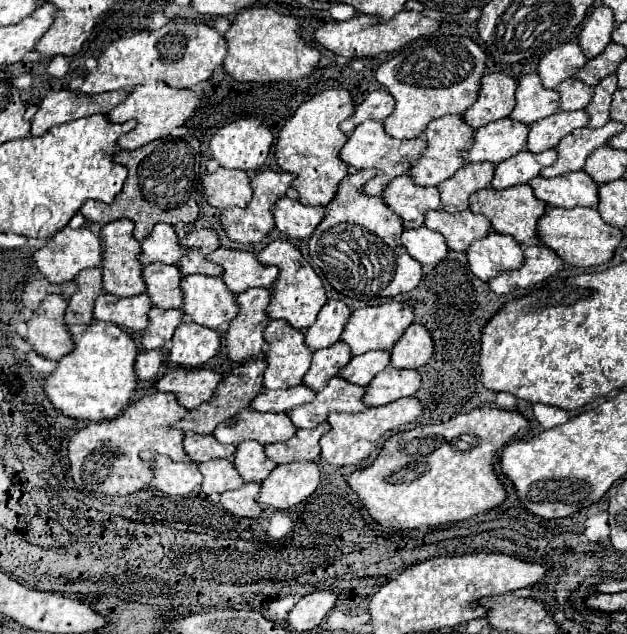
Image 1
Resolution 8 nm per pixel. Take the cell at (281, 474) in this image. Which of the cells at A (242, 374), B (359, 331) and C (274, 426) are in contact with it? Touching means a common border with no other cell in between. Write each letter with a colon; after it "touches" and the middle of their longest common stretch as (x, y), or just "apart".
A: apart
B: apart
C: apart

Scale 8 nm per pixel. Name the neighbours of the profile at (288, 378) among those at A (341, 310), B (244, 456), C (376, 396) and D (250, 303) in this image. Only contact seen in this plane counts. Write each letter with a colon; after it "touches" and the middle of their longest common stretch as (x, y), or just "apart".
A: touches (306, 342)
B: apart
C: apart
D: touches (263, 336)

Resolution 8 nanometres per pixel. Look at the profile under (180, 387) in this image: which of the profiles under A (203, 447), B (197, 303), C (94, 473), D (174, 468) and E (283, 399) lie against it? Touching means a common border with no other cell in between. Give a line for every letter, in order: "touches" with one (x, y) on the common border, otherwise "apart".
A: apart
B: apart
C: touches (175, 396)
D: apart
E: apart

